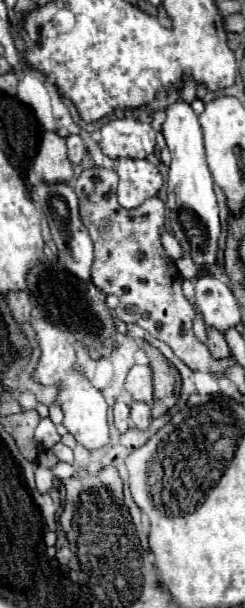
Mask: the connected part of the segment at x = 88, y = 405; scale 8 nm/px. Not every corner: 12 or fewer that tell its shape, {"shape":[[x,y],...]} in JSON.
{"shape":[[32,319],[34,377],[60,385],[64,425],[86,449],[110,441],[108,405],[76,369],[70,337]]}

